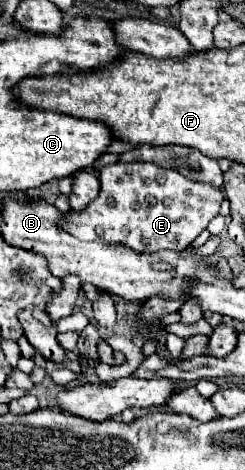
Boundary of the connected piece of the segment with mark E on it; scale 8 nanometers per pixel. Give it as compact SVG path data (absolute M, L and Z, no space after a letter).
M115 162L99 168L99 196L89 202L89 206L81 212L69 210L61 214L57 226L61 230L81 238L85 242L105 242L105 244L121 244L129 246L137 252L157 252L157 250L185 250L191 242L207 228L207 224L219 214L219 206L223 202L223 190L213 188L213 184L193 182L181 176L177 170L153 166L151 162Z

